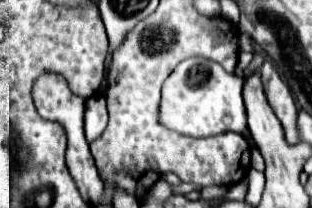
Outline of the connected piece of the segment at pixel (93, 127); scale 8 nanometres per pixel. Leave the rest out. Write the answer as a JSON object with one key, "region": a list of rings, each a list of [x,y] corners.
{"region":[[[94,95],[86,101],[84,121],[86,121],[86,140],[94,141],[94,137],[98,137],[108,123],[108,111],[106,111],[104,95]]]}

